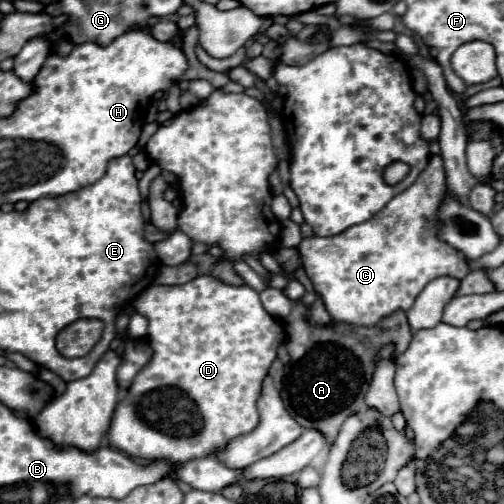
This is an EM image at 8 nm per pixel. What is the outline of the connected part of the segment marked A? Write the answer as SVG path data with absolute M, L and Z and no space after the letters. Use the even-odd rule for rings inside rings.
M296 301L292 313L284 319L284 327L288 333L290 363L286 365L282 401L288 413L302 427L314 427L326 437L334 439L346 417L366 407L364 397L370 387L374 357L380 343L396 343L396 355L400 355L408 349L414 333L406 321L406 311L394 311L390 317L384 317L374 327L354 327L348 323L338 323L326 329L318 329L310 327L306 319L308 309L300 301Z

